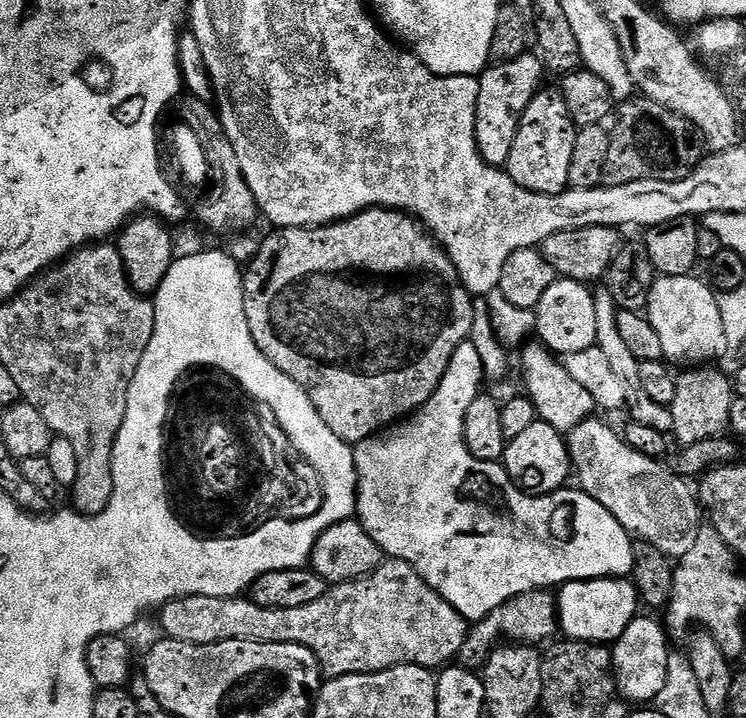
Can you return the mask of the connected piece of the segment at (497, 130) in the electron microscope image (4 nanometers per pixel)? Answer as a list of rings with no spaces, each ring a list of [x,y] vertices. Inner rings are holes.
[[[525,54],[513,60],[493,63],[480,73],[478,79],[478,106],[476,107],[476,141],[487,164],[507,165],[514,138],[526,106],[541,91],[546,77],[543,60],[536,54]]]

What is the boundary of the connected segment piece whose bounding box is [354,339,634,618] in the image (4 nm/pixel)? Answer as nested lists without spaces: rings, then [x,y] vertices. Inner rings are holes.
[[[471,339],[462,342],[458,350],[454,350],[454,358],[450,358],[450,366],[446,366],[446,374],[442,382],[438,382],[438,390],[407,422],[385,431],[379,438],[360,441],[355,445],[354,455],[356,457],[356,506],[358,519],[364,525],[365,530],[374,538],[374,542],[380,551],[389,557],[405,560],[410,566],[416,568],[416,573],[432,587],[438,595],[458,614],[465,618],[483,618],[489,616],[494,610],[498,610],[516,596],[522,596],[527,592],[537,590],[552,590],[557,586],[563,586],[569,580],[602,580],[605,578],[628,578],[632,574],[633,564],[633,541],[627,532],[621,529],[618,518],[601,508],[599,500],[590,498],[590,494],[579,490],[561,490],[550,496],[529,496],[527,492],[520,491],[512,483],[508,473],[504,471],[503,463],[494,460],[479,460],[470,454],[468,443],[464,441],[464,423],[470,406],[474,406],[474,398],[482,394],[480,388],[486,384],[486,377],[482,370],[482,358],[478,350],[473,346]]]

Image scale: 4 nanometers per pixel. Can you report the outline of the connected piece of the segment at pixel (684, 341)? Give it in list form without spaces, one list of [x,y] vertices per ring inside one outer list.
[[[696,274],[657,278],[652,283],[646,315],[658,333],[658,338],[662,341],[665,361],[671,362],[673,365],[684,364],[680,366],[704,366],[712,362],[715,356],[725,355],[728,343],[726,342],[726,330],[722,326],[720,301],[713,285],[708,282],[703,284]]]

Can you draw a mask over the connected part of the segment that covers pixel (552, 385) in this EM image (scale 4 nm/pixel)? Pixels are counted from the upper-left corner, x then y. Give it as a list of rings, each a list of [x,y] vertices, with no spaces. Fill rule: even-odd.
[[[529,342],[523,345],[522,353],[524,352],[524,357],[521,358],[520,364],[524,367],[524,388],[523,391],[526,393],[528,399],[534,402],[534,406],[536,407],[536,415],[539,419],[545,420],[550,426],[554,426],[554,430],[558,430],[559,432],[563,432],[565,434],[570,434],[574,431],[578,426],[582,426],[582,422],[586,422],[587,420],[593,419],[597,415],[598,405],[594,402],[594,398],[590,398],[590,394],[586,390],[586,386],[580,385],[580,383],[575,378],[570,378],[570,374],[566,374],[566,370],[564,369],[563,363],[553,353],[549,352],[547,348],[544,347],[543,344],[539,342]]]

